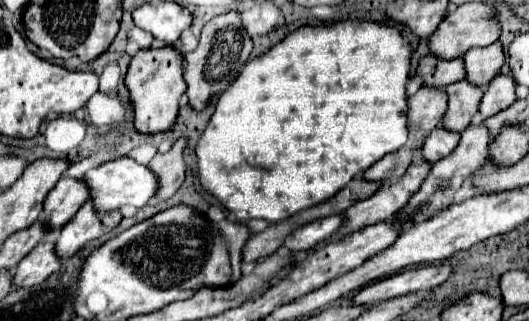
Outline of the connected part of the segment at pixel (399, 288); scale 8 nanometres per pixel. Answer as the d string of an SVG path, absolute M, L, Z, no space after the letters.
M437 264L437 266L405 270L405 272L393 274L389 278L383 278L379 282L373 282L373 284L361 288L355 296L355 302L373 304L373 302L389 300L389 298L403 296L403 294L433 290L435 286L441 286L449 278L451 272L453 272L451 264Z

